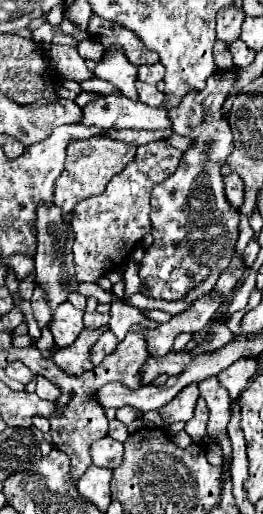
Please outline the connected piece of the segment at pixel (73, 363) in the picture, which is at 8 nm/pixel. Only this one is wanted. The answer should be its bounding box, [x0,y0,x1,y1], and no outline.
[52,329,102,375]

